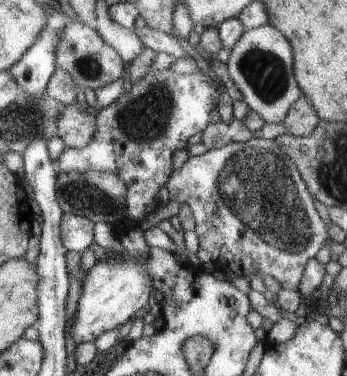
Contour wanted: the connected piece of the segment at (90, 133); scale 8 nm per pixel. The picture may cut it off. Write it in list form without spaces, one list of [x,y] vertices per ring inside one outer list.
[[[71,102],[63,106],[61,114],[55,118],[57,135],[66,146],[82,148],[92,142],[96,134],[96,118],[98,109],[87,102]]]

